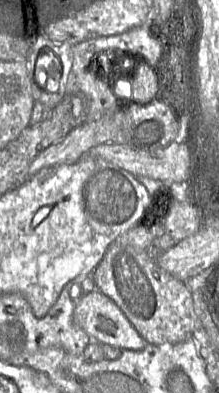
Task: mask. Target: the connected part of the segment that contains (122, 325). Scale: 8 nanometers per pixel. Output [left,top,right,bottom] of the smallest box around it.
[73,288,148,351]

